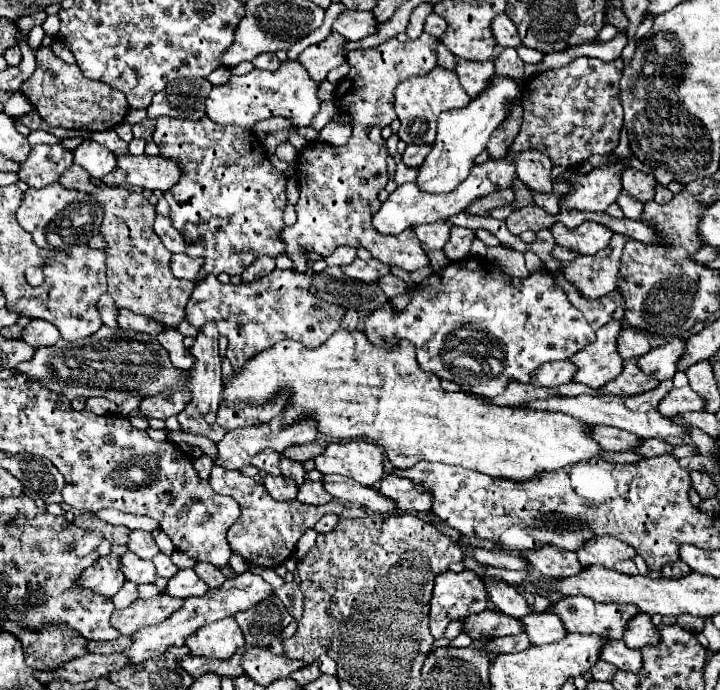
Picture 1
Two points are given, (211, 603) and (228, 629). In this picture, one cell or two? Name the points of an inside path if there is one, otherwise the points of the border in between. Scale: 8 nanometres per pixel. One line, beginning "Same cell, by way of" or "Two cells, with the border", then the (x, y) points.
Two cells, with the border (185, 645), (188, 636), (196, 633), (196, 630), (212, 622), (222, 620), (222, 618), (234, 617)

